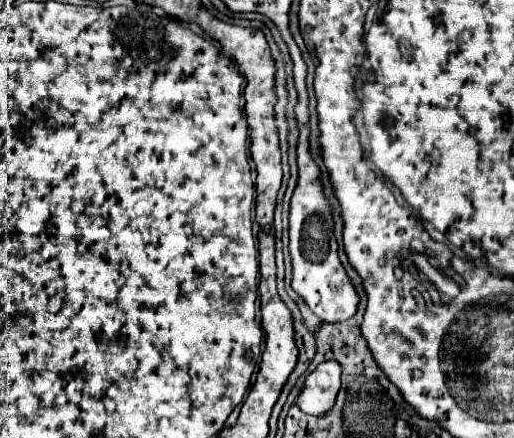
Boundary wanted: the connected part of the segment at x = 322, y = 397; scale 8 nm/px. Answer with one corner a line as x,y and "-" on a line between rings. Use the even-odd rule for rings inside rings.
334,359
320,363
304,383
304,389
300,393
300,409
310,415
322,415
330,411
338,391
340,391
340,375
342,365

